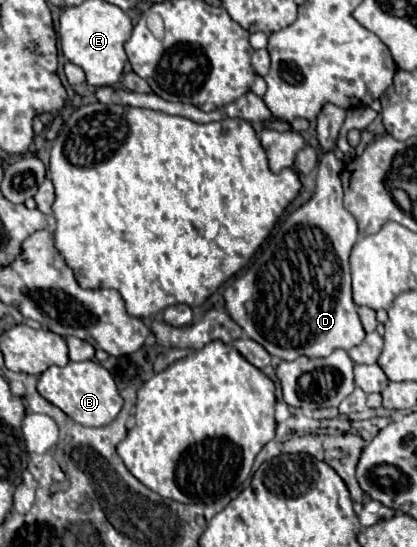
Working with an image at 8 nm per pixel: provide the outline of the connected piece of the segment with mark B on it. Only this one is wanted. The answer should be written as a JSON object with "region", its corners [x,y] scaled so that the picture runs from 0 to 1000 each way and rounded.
{"region":[[[228,658],[165,662],[151,673],[122,669],[113,680],[94,687],[89,713],[108,731],[146,746],[165,764],[199,779],[252,779],[271,771],[295,746],[295,728],[285,724],[271,687]]]}

